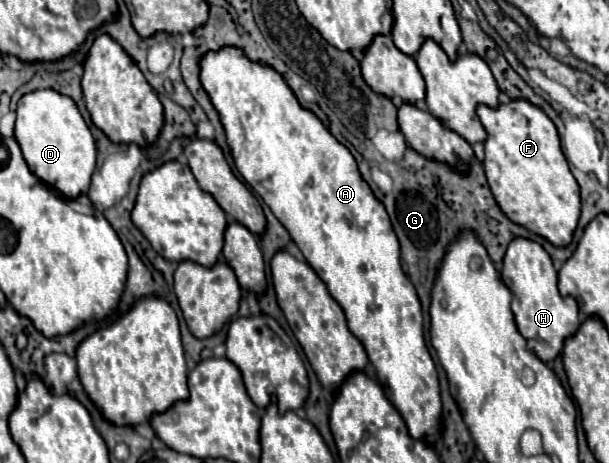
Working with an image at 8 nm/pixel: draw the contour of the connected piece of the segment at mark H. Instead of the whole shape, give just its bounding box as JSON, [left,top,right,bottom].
[502,238,580,362]

